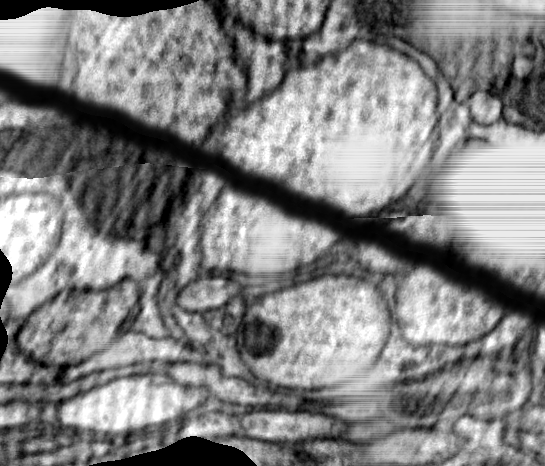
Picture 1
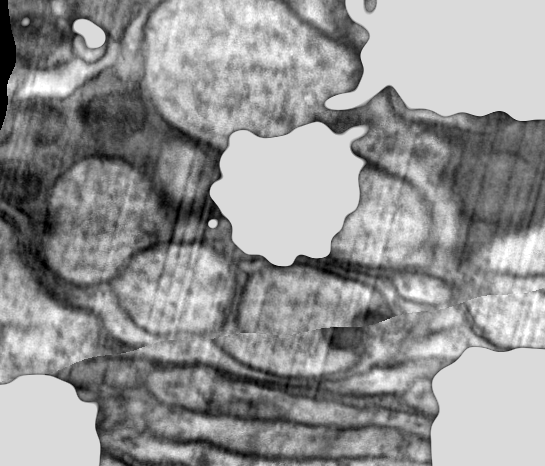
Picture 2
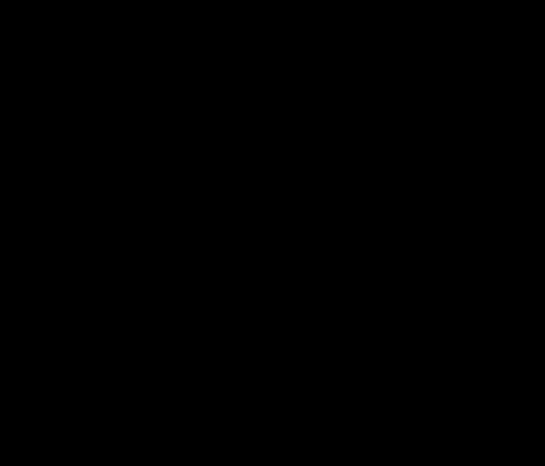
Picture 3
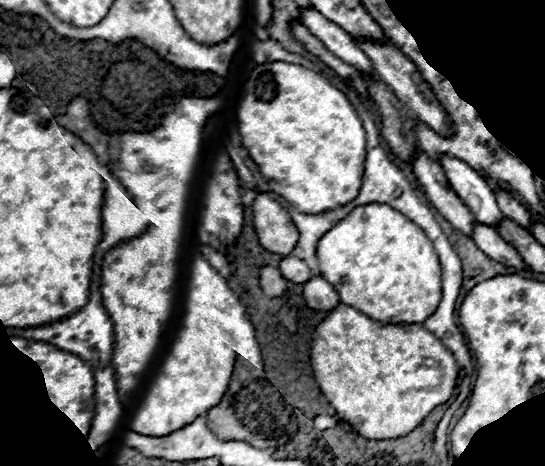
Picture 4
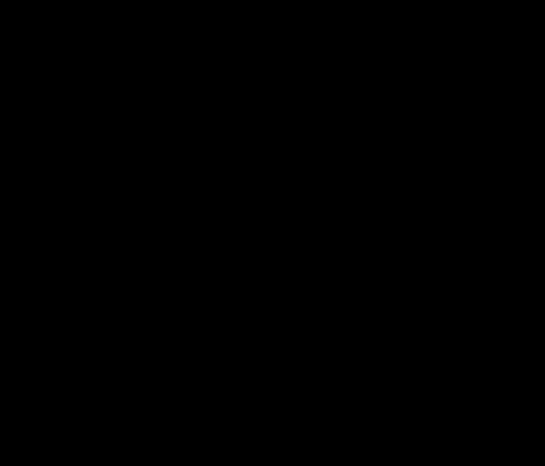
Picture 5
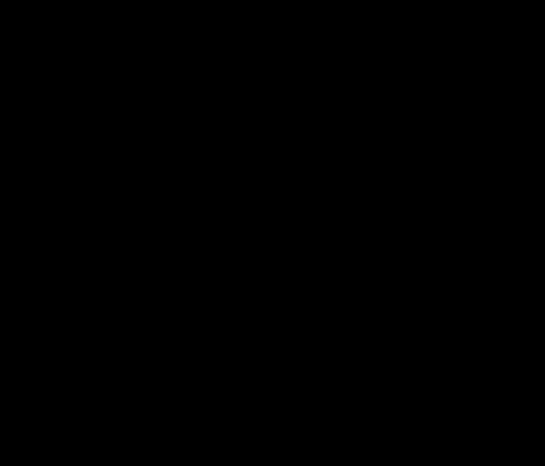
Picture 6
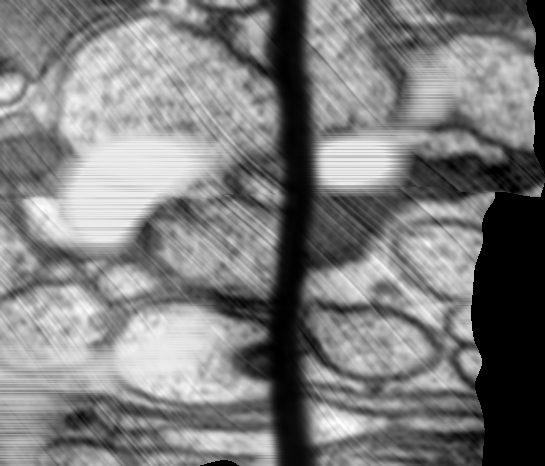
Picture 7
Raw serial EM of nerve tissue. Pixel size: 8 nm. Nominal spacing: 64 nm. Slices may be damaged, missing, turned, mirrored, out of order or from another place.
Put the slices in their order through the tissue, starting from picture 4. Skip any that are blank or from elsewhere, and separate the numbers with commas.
4, 2, 7, 1

